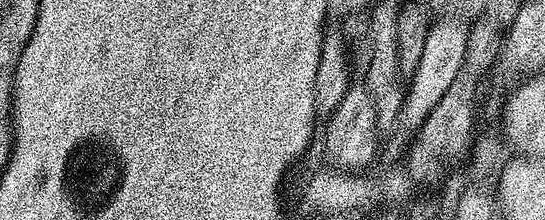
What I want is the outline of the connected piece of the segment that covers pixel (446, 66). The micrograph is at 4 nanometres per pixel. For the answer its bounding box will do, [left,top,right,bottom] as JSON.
[396,20,468,135]

